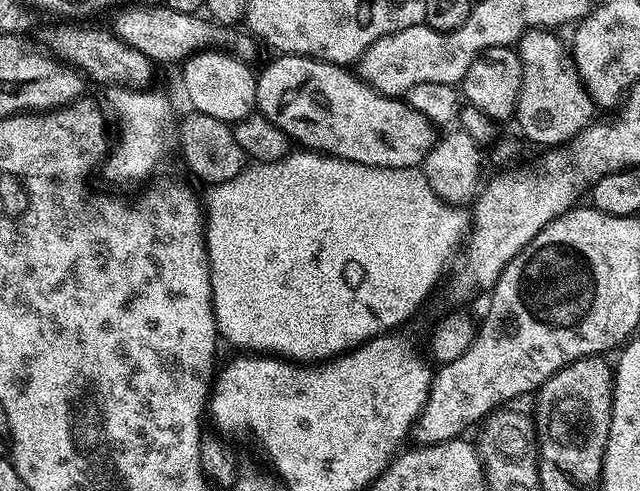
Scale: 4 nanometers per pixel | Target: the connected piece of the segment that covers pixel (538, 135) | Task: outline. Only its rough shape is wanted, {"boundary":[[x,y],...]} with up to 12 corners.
{"boundary":[[552,30],[518,45],[514,120],[567,145],[594,120],[571,51]]}

